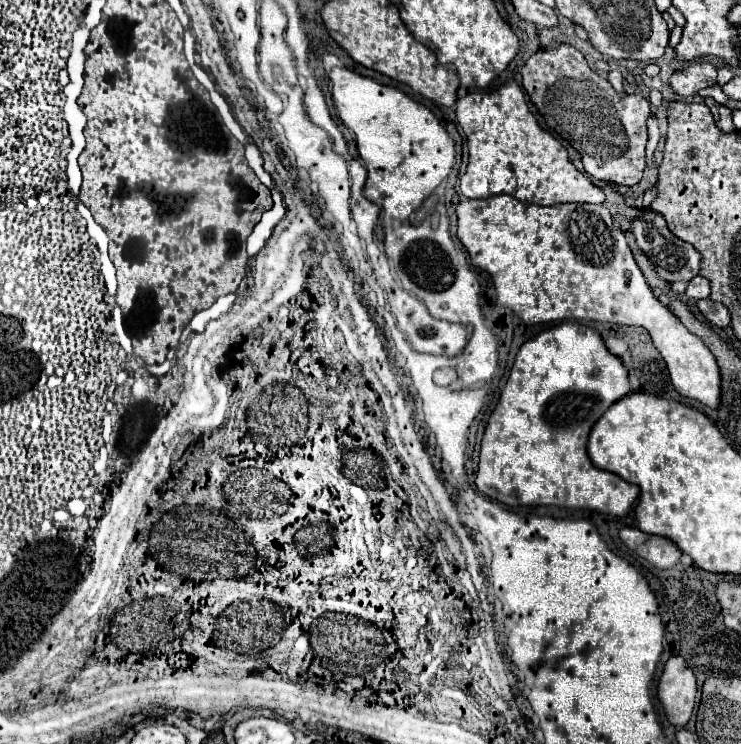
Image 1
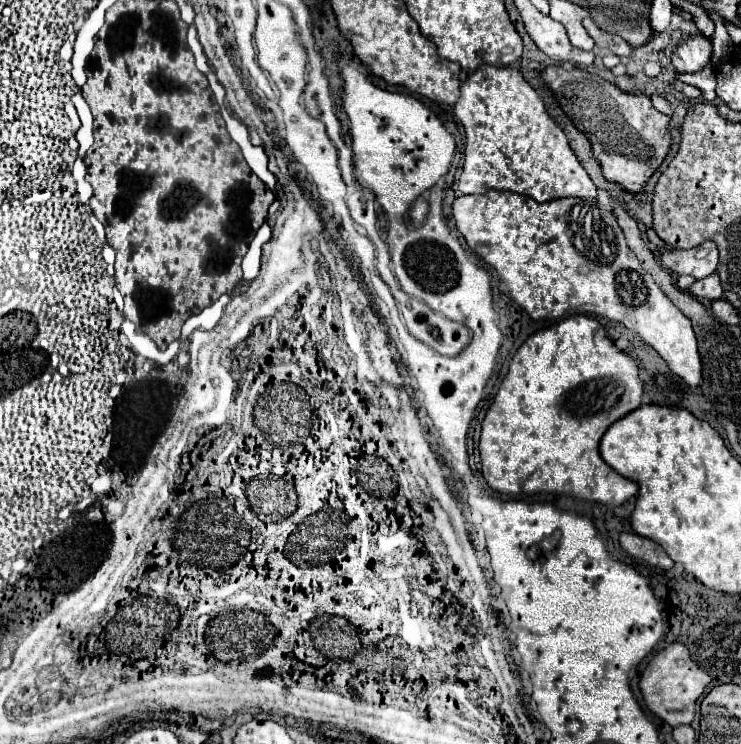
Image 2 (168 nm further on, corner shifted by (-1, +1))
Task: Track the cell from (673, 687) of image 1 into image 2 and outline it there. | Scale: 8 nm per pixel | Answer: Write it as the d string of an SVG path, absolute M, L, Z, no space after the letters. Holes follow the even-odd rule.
M671 643L663 651L655 653L655 657L649 661L649 665L641 675L639 687L645 705L665 723L677 727L677 725L689 725L693 721L695 701L701 697L701 693L709 683L711 683L711 675L695 665L687 647L683 643Z

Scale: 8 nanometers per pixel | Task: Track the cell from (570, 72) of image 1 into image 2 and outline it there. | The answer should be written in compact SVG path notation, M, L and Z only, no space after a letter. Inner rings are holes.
M547 67L541 77L553 89L555 97L565 113L573 119L577 129L589 137L593 155L601 163L605 179L631 193L643 191L645 183L671 149L669 117L653 107L649 95L619 91L603 77L583 69Z

